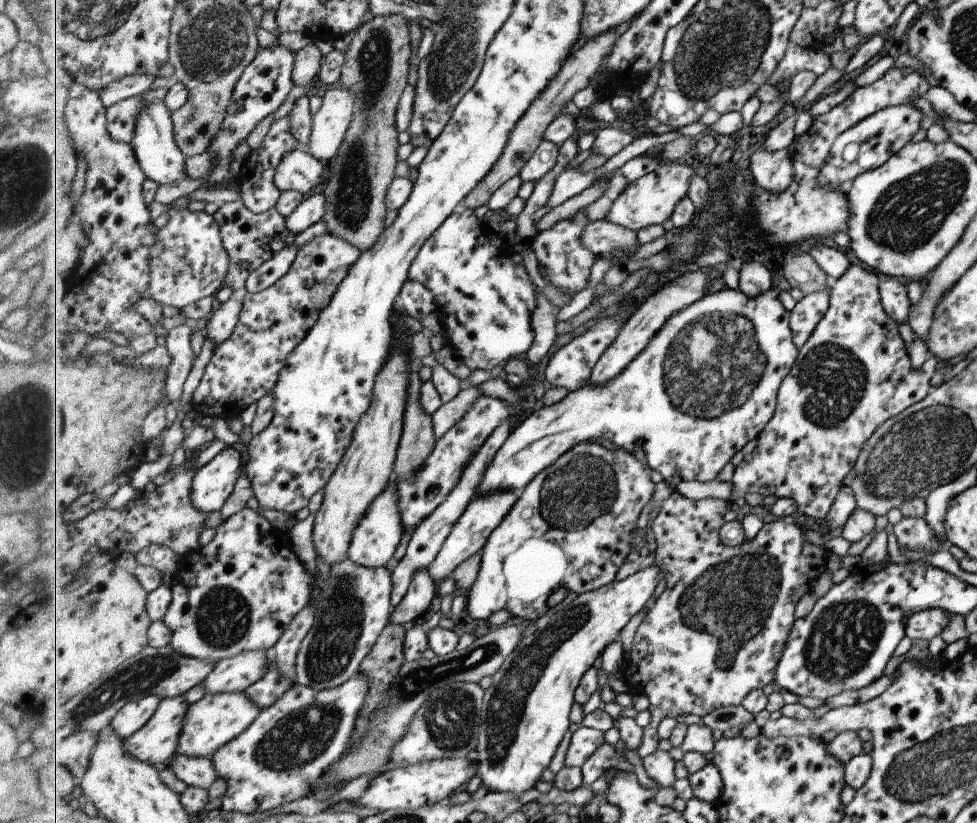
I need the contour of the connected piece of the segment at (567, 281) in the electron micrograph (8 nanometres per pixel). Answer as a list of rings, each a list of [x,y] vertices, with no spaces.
[[[583,208],[583,210],[577,212],[577,216],[573,220],[561,220],[553,228],[547,228],[547,230],[539,232],[530,245],[538,259],[538,265],[544,269],[543,278],[553,286],[563,288],[569,294],[577,295],[587,286],[591,266],[598,259],[595,252],[591,252],[581,242],[581,234],[585,232],[585,228],[589,224],[591,224],[589,208]]]

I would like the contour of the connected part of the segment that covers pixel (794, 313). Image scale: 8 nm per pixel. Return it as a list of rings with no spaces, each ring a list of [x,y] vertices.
[[[831,281],[828,284],[828,288],[825,288],[825,290],[821,290],[821,292],[813,292],[813,294],[804,295],[804,297],[797,303],[797,306],[795,306],[795,308],[791,311],[791,316],[792,316],[791,325],[792,325],[792,332],[793,332],[793,340],[795,340],[795,344],[797,344],[797,348],[799,348],[799,349],[803,348],[803,346],[805,346],[805,344],[807,344],[807,340],[809,340],[811,338],[811,335],[813,334],[813,329],[815,328],[815,325],[817,324],[817,322],[819,322],[819,320],[821,320],[821,317],[823,316],[823,313],[825,312],[825,310],[827,310],[827,307],[828,307],[828,298],[829,298],[828,289],[829,289],[830,285],[831,285]]]

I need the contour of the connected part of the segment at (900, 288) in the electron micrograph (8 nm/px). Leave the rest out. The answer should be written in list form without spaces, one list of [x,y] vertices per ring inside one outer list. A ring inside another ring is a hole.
[[[881,280],[878,288],[879,300],[884,311],[895,324],[907,324],[907,314],[911,308],[909,302],[910,291],[897,280]]]

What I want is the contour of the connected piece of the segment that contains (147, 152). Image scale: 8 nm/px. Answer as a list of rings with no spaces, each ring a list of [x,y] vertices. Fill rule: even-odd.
[[[166,87],[149,88],[147,92],[141,94],[141,98],[145,100],[145,110],[139,112],[135,138],[131,142],[133,150],[137,153],[141,170],[149,179],[160,185],[173,184],[173,182],[187,179],[187,166],[185,166],[187,156],[177,146],[172,111],[167,108],[167,95]]]

